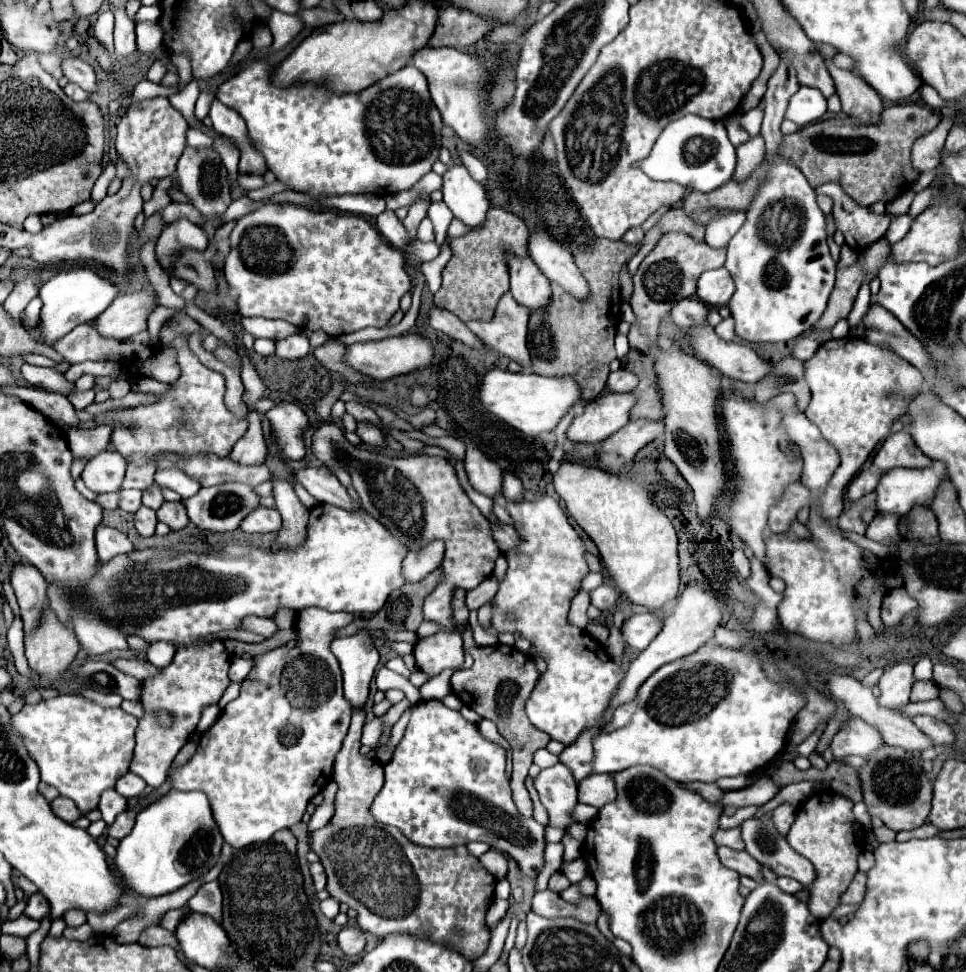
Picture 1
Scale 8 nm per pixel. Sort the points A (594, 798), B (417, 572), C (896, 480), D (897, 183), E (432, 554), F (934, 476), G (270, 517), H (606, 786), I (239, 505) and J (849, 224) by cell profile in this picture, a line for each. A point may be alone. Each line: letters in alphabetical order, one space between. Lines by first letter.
A H
B E
C F
D
G
I
J

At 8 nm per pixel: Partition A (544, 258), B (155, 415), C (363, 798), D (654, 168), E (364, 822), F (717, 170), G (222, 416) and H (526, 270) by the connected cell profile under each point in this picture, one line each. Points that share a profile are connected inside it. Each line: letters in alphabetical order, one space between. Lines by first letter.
A
B G
C E
D F
H

